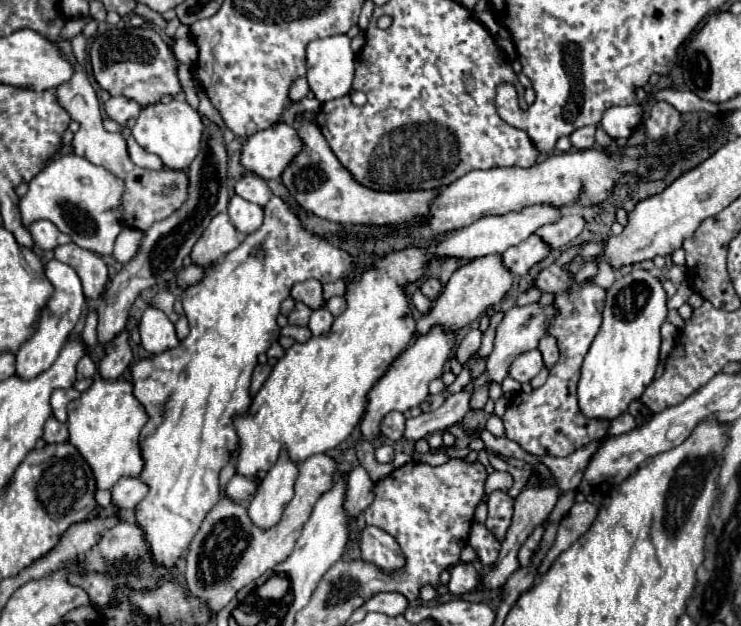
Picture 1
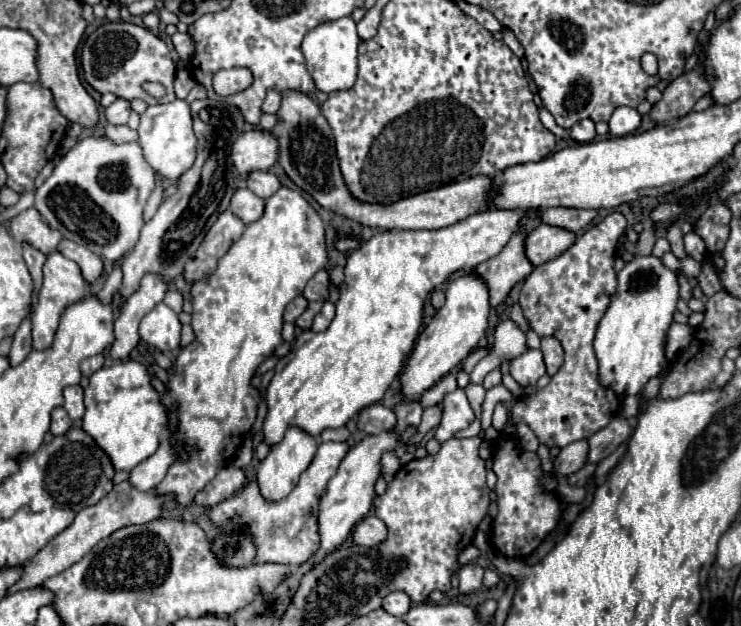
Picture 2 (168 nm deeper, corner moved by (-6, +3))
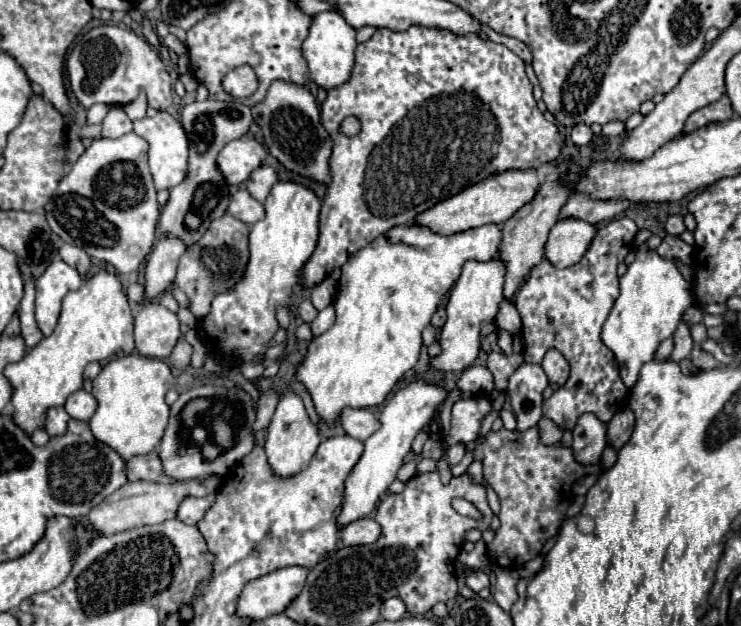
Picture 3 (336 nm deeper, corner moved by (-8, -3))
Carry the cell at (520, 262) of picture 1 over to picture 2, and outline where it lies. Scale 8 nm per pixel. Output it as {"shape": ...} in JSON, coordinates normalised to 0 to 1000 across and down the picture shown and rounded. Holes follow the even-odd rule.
{"shape":[[[727,358],[711,374],[711,412],[719,425],[749,415],[754,406],[760,406],[760,399],[765,399],[776,387],[776,380],[779,374],[771,374],[771,367],[754,367],[754,361]]]}

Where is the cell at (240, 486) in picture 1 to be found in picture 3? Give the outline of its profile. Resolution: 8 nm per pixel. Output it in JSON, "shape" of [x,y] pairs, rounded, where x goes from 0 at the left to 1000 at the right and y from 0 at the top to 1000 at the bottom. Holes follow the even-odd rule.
{"shape":[[[293,783],[287,789],[279,789],[274,796],[255,796],[255,799],[247,799],[242,818],[239,818],[239,827],[250,837],[266,837],[277,818],[290,805],[290,796],[293,796]]]}

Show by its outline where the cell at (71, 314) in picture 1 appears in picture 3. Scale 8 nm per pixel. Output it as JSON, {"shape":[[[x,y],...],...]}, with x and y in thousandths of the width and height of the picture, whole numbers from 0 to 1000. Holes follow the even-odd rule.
{"shape":[[[74,415],[72,422],[66,422],[58,441],[50,444],[47,508],[58,537],[66,537],[72,530],[82,498],[85,473],[96,463],[107,463],[109,454],[112,454],[112,444],[107,441],[107,435],[93,422],[88,422],[85,415]]]}

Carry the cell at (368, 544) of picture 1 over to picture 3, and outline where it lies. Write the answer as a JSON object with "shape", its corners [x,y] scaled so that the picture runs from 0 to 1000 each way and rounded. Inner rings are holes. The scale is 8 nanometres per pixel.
{"shape":[[[487,827],[476,837],[468,837],[460,847],[460,859],[466,872],[487,872],[487,869],[503,869],[514,856],[514,840],[503,827]]]}

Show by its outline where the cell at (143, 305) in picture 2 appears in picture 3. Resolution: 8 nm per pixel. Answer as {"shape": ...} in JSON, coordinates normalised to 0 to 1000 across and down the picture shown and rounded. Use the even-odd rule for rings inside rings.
{"shape":[[[217,377],[212,383],[196,428],[193,482],[204,482],[231,460],[239,435],[239,419],[247,403],[250,390],[244,390],[244,383],[233,383],[233,377]]]}

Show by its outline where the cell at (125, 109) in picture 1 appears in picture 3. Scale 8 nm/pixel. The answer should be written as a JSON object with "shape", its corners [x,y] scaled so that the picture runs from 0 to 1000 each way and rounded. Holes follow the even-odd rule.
{"shape":[[[152,169],[139,192],[139,220],[163,220],[179,208],[179,195],[163,169]]]}

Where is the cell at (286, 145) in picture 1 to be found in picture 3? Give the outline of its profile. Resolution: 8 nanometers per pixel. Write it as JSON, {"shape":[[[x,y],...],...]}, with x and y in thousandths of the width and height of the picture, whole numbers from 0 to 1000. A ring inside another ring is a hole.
{"shape":[[[320,220],[309,227],[293,249],[293,265],[298,268],[309,294],[328,294],[344,268],[350,268],[360,252],[360,240],[344,220]]]}

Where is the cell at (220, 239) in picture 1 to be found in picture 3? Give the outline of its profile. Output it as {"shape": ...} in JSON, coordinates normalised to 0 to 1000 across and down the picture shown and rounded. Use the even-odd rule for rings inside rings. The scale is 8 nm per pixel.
{"shape":[[[304,342],[293,351],[287,351],[287,358],[282,361],[282,371],[277,371],[277,377],[269,383],[269,390],[255,396],[244,409],[236,454],[255,473],[255,479],[258,479],[255,495],[266,508],[271,508],[271,505],[277,505],[277,498],[282,498],[282,486],[293,466],[304,466],[304,460],[312,460],[325,444],[325,435],[331,431],[331,422],[336,412],[333,374],[336,374],[336,361],[331,355]]]}

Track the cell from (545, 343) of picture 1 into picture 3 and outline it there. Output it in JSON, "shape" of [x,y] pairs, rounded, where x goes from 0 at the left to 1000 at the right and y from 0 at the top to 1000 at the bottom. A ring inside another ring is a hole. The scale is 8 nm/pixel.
{"shape":[[[749,556],[738,559],[730,585],[733,585],[741,610],[746,610],[746,613],[754,613],[757,617],[768,604],[768,581],[760,572],[760,565],[754,559],[749,559]]]}

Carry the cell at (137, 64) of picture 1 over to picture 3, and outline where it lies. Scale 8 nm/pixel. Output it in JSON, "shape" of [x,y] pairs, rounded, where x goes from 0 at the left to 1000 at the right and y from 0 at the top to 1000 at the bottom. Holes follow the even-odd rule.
{"shape":[[[139,38],[112,54],[90,93],[90,118],[99,150],[115,173],[131,163],[169,169],[188,153],[188,144],[198,150],[198,166],[209,176],[225,176],[233,163],[233,128],[220,96],[193,58],[169,42]]]}

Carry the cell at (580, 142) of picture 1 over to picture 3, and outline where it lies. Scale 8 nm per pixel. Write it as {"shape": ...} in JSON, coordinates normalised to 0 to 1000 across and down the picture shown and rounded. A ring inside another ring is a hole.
{"shape":[[[779,198],[779,201],[773,204],[773,211],[771,211],[771,224],[773,224],[779,233],[795,230],[798,220],[800,220],[800,211],[798,211],[798,204],[789,201],[789,198]]]}

